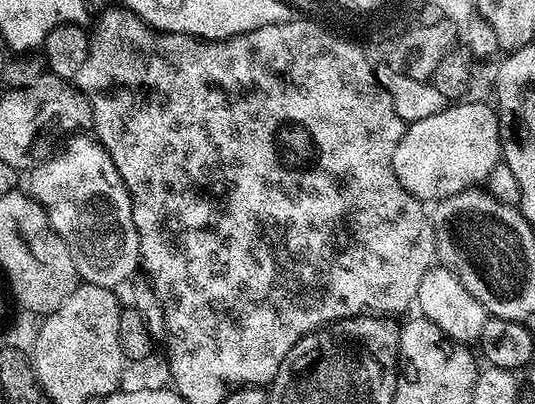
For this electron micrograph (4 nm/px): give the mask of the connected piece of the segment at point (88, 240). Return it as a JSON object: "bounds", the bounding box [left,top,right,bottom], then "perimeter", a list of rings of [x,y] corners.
{"bounds":[29,134,140,290],"perimeter":[[[87,134],[75,139],[60,156],[30,169],[29,192],[42,202],[51,225],[69,246],[80,281],[115,290],[118,284],[126,285],[140,267],[131,195],[103,145]]]}

